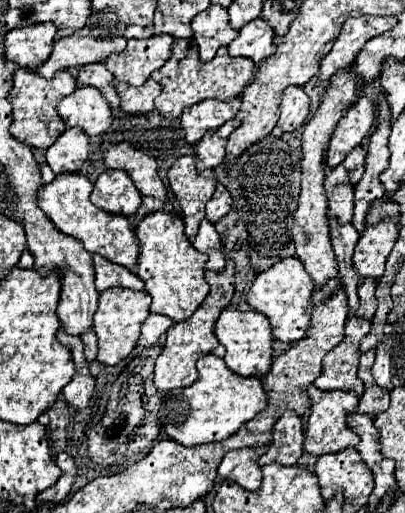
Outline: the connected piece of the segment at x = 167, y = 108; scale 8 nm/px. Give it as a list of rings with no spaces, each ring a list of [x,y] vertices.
[[[176,38],[172,44],[170,60],[152,72],[152,78],[162,86],[162,94],[156,98],[156,110],[166,118],[178,118],[186,106],[198,104],[206,98],[232,100],[240,96],[254,76],[256,64],[252,58],[232,58],[226,48],[220,48],[210,62],[202,62],[194,38]]]

